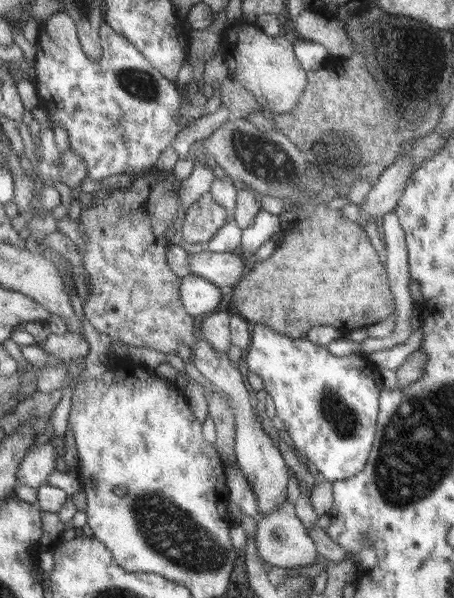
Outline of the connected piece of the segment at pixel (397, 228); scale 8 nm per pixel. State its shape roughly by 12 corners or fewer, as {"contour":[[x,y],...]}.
{"contour":[[397,214],[384,217],[389,288],[398,314],[387,337],[360,342],[363,352],[386,350],[411,334],[418,304],[411,298],[406,233]]}

